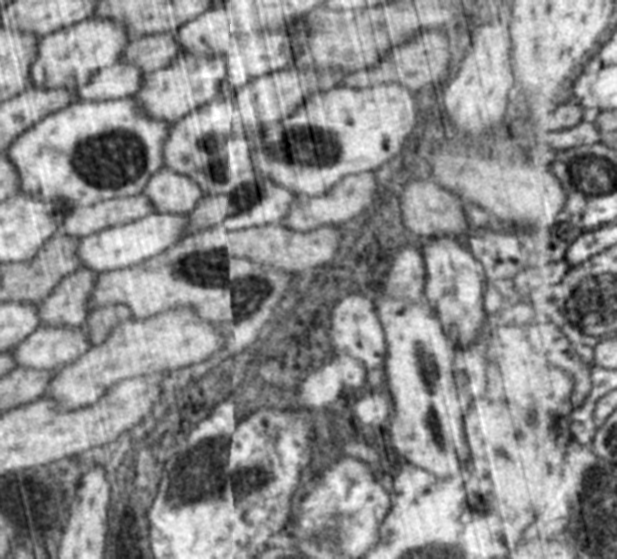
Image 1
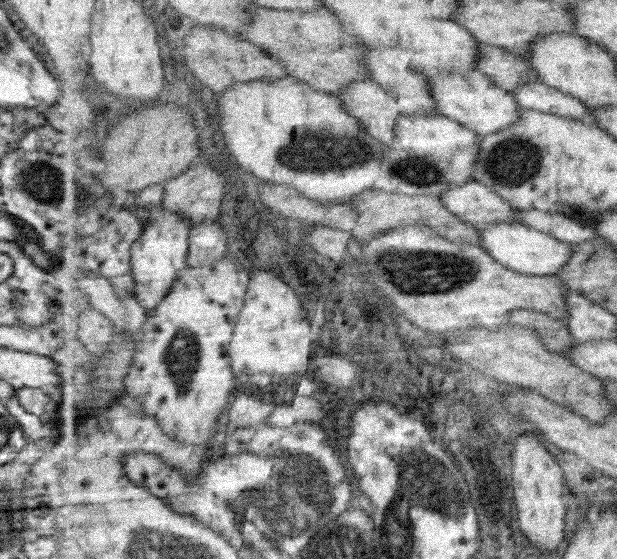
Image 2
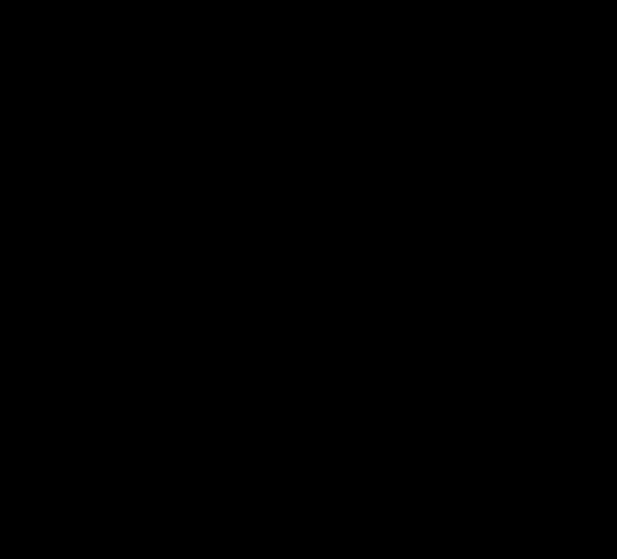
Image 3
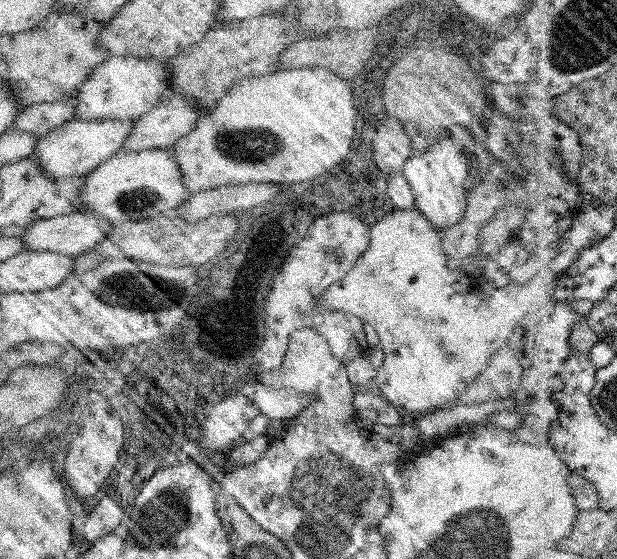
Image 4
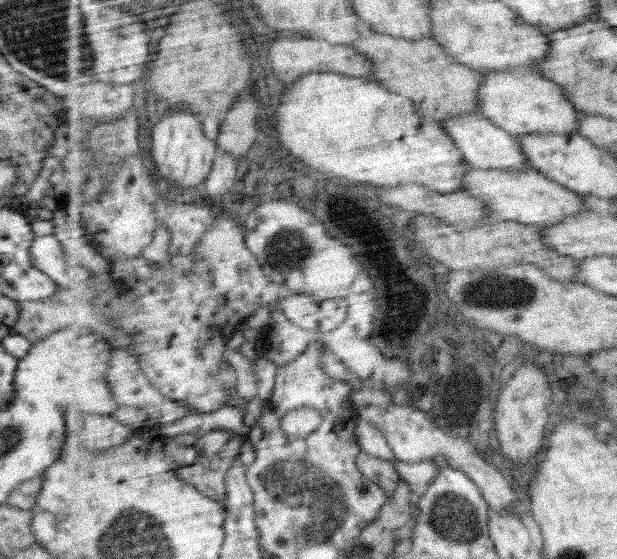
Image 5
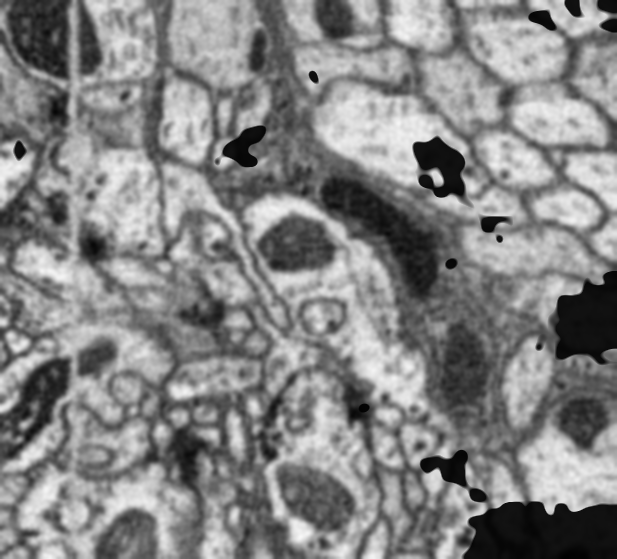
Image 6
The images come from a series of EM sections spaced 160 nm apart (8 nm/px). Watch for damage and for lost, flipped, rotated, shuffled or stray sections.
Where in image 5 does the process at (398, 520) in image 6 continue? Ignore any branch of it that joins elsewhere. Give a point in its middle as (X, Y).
(383, 472)

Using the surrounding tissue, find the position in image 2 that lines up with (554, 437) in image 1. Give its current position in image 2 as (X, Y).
(57, 435)

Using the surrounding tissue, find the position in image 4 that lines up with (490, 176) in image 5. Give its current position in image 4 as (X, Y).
(126, 176)

